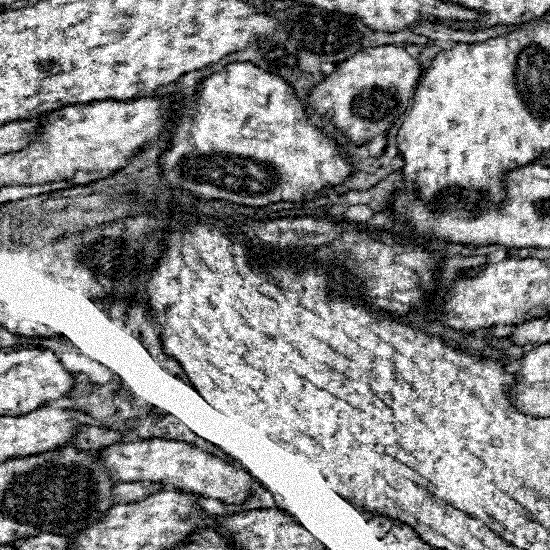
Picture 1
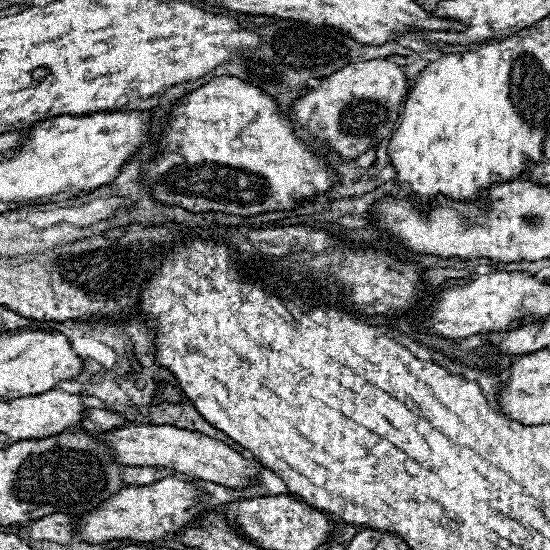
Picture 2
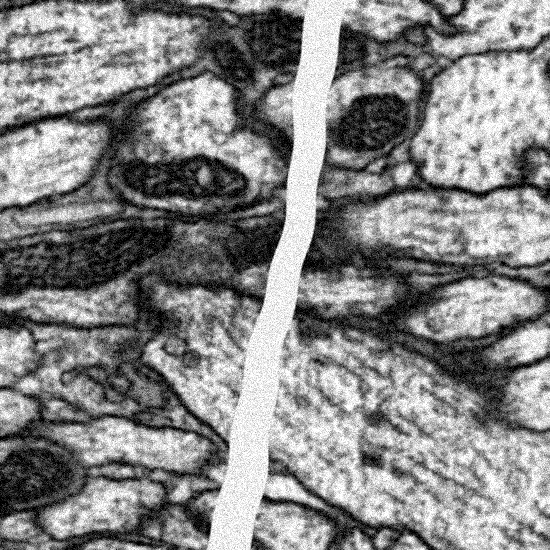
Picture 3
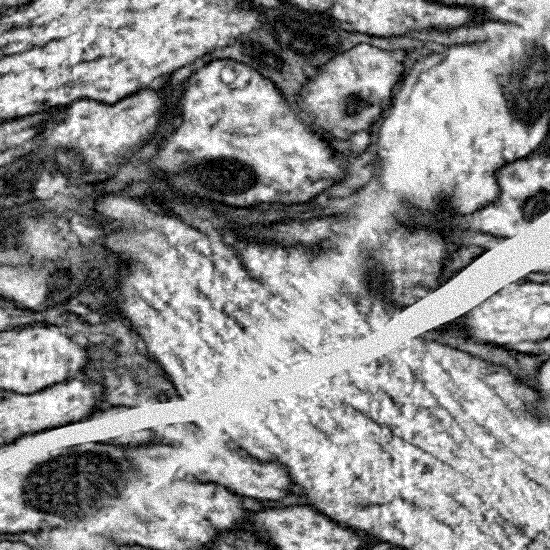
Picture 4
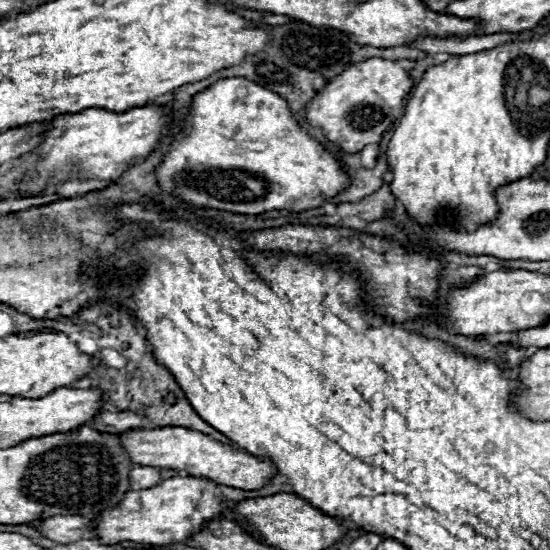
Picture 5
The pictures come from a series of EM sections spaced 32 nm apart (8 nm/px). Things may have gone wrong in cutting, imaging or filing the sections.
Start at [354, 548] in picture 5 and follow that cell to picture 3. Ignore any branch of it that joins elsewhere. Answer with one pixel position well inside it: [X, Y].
[387, 537]

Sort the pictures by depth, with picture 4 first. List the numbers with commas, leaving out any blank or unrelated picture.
4, 5, 1, 2, 3

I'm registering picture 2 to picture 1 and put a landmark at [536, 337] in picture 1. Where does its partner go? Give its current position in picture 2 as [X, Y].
[531, 344]

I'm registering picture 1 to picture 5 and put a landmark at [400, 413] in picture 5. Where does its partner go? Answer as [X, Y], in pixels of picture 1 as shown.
[407, 405]

